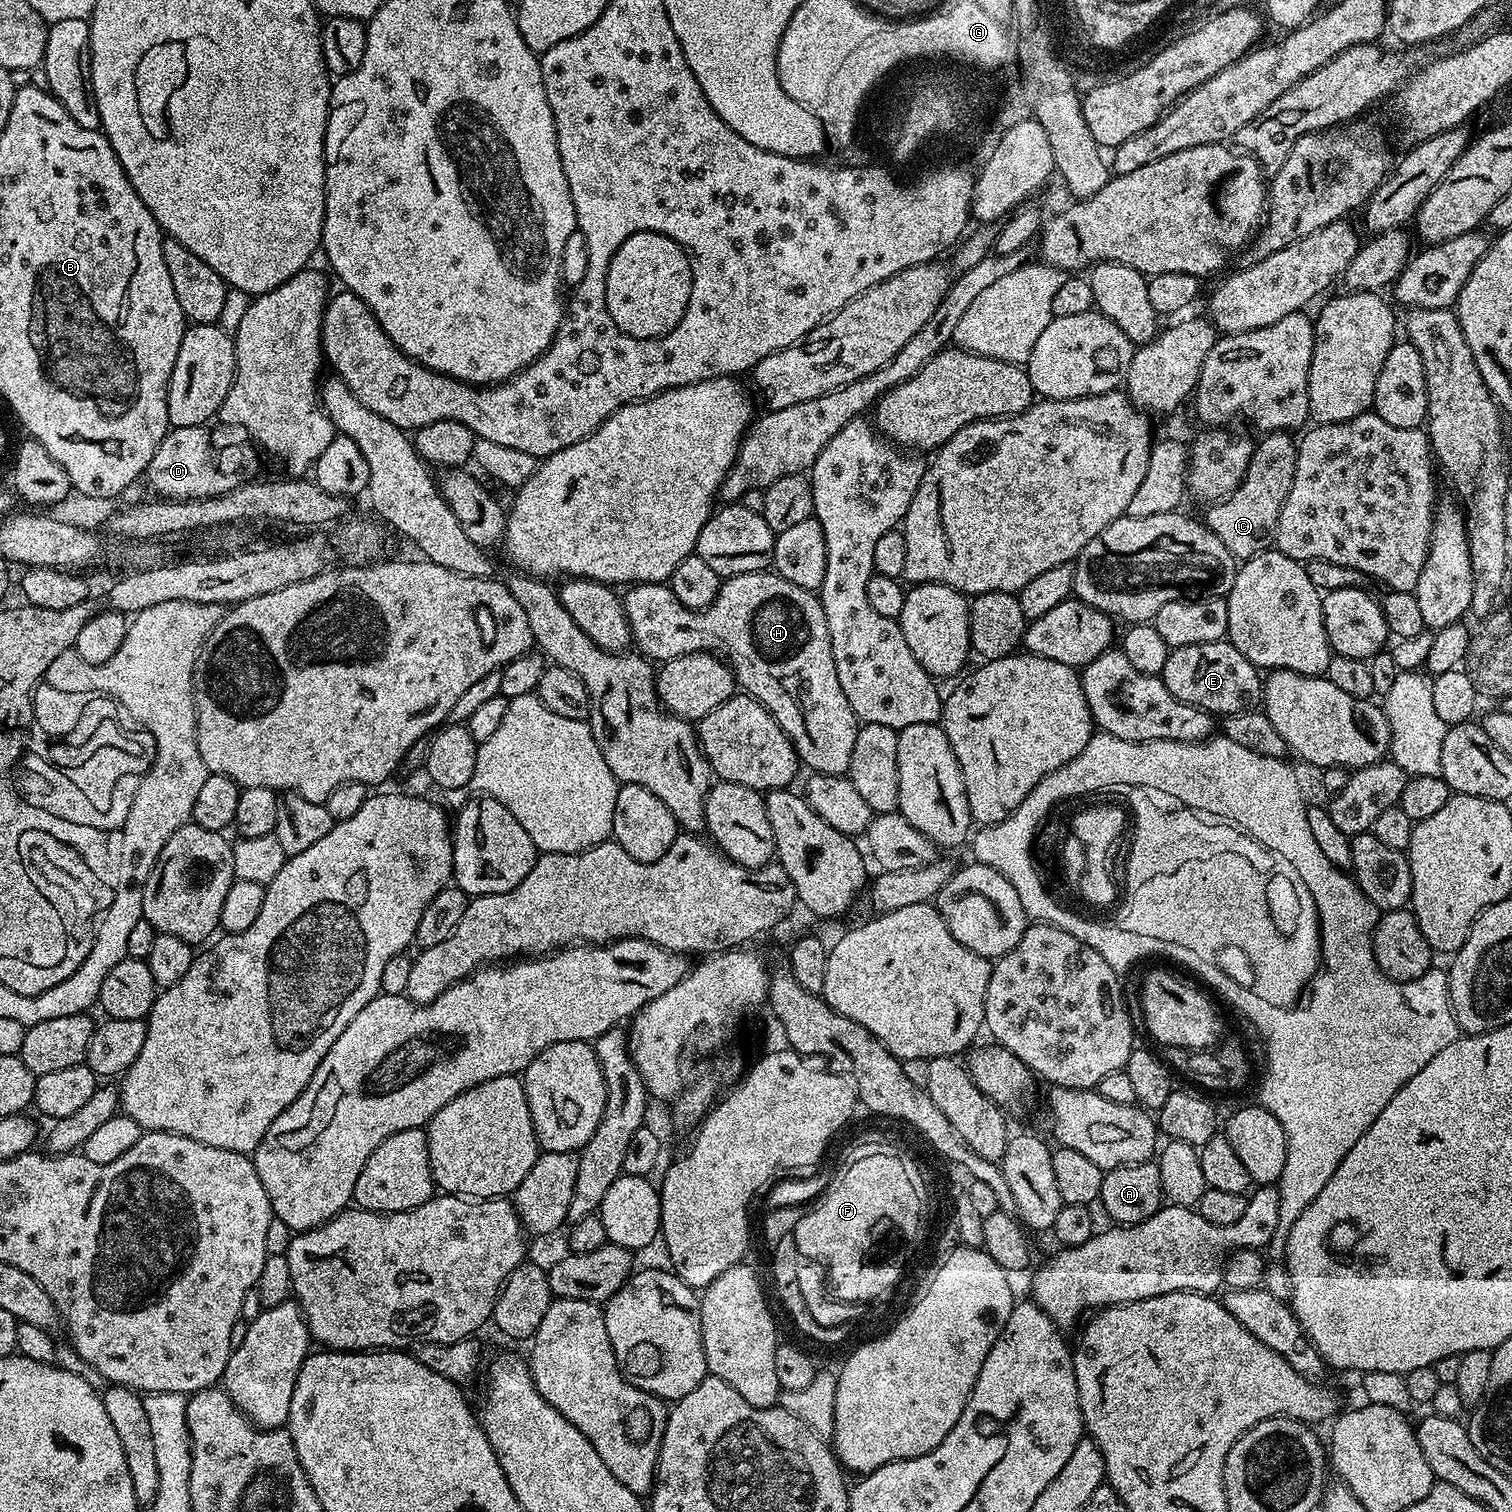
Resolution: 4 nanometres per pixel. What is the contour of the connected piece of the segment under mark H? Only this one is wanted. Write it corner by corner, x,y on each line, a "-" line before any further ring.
765,570
763,572
751,572
750,574
738,574
737,576
729,576
720,585
720,593
716,596
708,608
699,610
682,606
682,602
678,602
678,598
674,598
671,587
667,583
658,584
637,584
633,583
627,589
628,593
623,593
624,613
628,619
628,625
632,631
632,644
647,659
653,662
663,662
673,660
679,656
686,654
694,654
695,652
711,652
719,654
730,665
735,677
736,683
748,695
752,696
769,711
769,713
777,720
778,726
785,731
799,756
799,763
813,773
825,772
831,776
842,776
847,773
850,766
850,754
854,754
854,738
856,737
856,729
858,721
854,710
850,710
850,702
846,702
846,694
842,694
842,685
838,683
838,670
834,670
834,654
830,646
830,630
826,626
826,614
820,605
820,597
815,591
803,588
802,586
794,586
794,582
790,582
786,578
776,575
775,571

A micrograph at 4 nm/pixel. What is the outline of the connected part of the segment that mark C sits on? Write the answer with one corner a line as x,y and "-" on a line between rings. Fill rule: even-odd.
1291,431
1261,435
1260,440
1255,441
1250,466
1240,479
1240,485
1224,499
1209,503
1208,513
1202,516
1203,523
1237,561
1257,556
1269,547
1273,539
1286,494
1290,494
1290,486
1294,486
1297,441
1294,436
1292,440
1292,436

